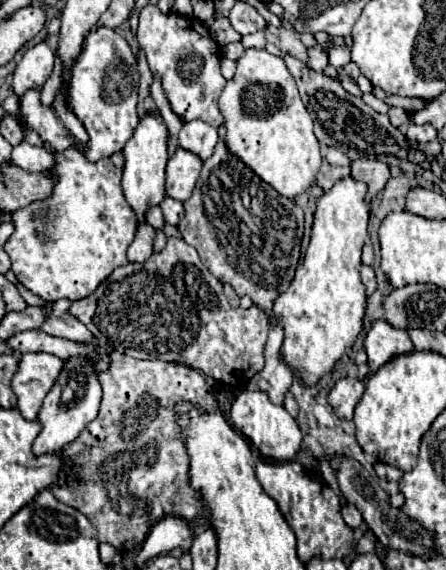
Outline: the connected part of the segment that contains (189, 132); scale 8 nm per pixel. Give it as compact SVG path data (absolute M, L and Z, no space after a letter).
M201 119L185 123L179 133L179 147L199 155L203 161L213 155L217 141L219 141L217 129Z

